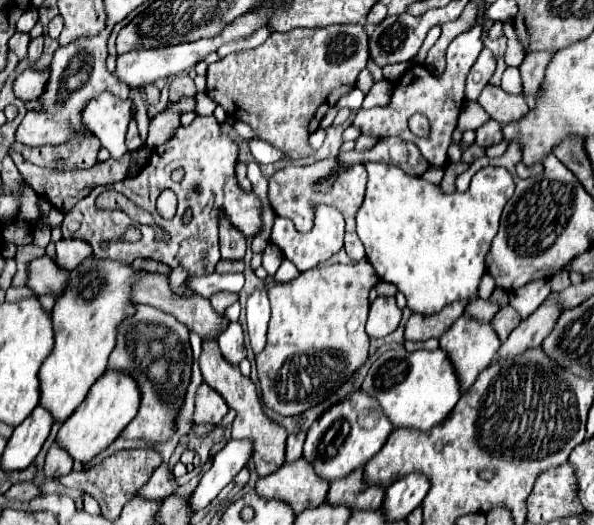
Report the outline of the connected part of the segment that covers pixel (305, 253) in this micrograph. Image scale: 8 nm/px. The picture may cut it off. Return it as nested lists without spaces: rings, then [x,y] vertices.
[[[317,206],[317,214],[315,214],[315,226],[311,232],[301,234],[295,230],[293,222],[289,218],[275,218],[275,226],[273,226],[273,234],[271,234],[271,242],[275,246],[281,248],[283,256],[287,260],[291,260],[299,272],[307,272],[309,268],[315,268],[317,264],[329,260],[333,254],[337,254],[343,248],[343,232],[345,232],[345,220],[343,214],[337,208],[331,206]]]

